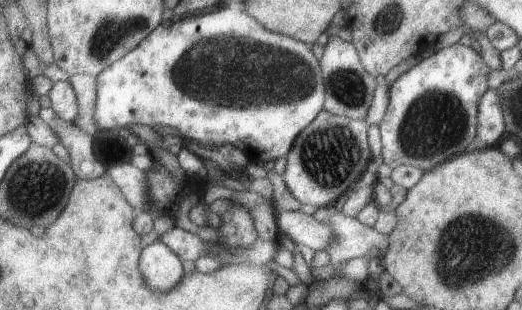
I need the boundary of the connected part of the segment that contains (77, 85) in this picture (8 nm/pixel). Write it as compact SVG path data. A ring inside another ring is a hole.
M75 74L69 76L68 80L75 90L79 108L79 117L75 119L74 124L93 137L99 131L99 127L95 125L95 104L96 96L99 94L99 78Z

